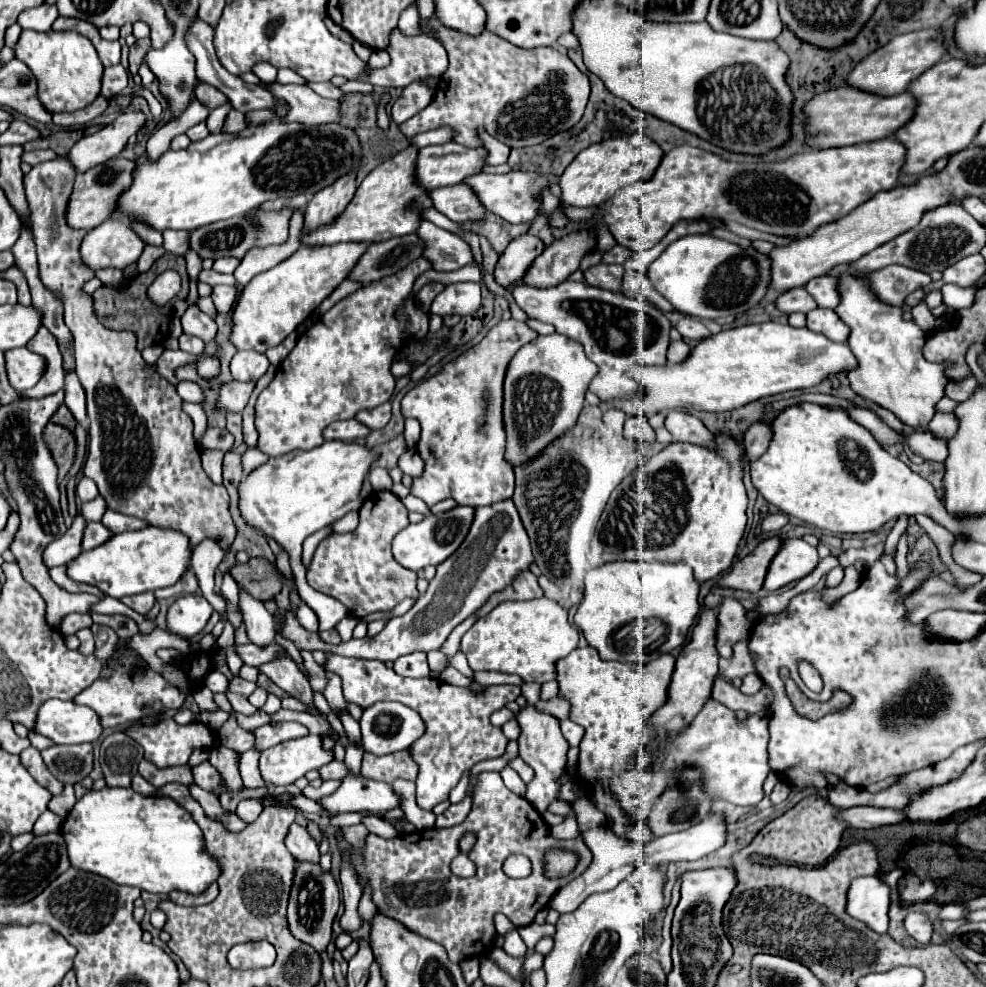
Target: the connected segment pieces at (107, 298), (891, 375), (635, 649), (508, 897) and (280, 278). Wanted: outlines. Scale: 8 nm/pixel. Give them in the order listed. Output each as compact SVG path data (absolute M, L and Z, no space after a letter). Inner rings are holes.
M164 253L160 259L154 261L154 265L146 271L146 273L138 273L136 277L130 279L128 287L124 287L122 291L118 289L110 289L110 287L98 287L94 291L94 311L98 315L98 319L102 321L102 325L106 325L108 329L116 329L116 331L134 331L138 335L138 349L150 347L154 343L162 343L168 337L168 323L172 319L172 303L166 303L164 307L156 307L148 301L146 297L146 289L148 285L166 269L174 269L180 273L182 277L182 289L178 293L180 299L188 297L188 277L186 277L186 261L182 257L176 257L172 253Z
M840 275L842 301L834 309L838 317L852 329L848 347L852 349L858 365L848 373L850 387L864 399L878 403L892 411L904 425L922 427L928 425L936 413L936 403L944 397L948 385L946 369L949 362L931 363L922 357L924 333L914 321L902 319L900 307L880 303L870 289L856 275Z
M612 561L588 571L584 583L584 601L574 615L574 623L582 629L586 641L598 649L602 659L644 665L680 647L700 611L698 581L686 563ZM648 619L658 619L664 627L656 639L642 639Z
M480 773L472 811L464 823L444 829L422 829L388 841L370 833L364 853L360 855L352 849L352 857L360 883L364 885L368 879L372 885L376 907L402 921L408 929L444 945L452 963L488 955L492 951L496 939L496 913L504 913L514 925L530 925L534 915L552 899L552 895L582 875L592 861L592 853L580 837L570 841L552 839L542 815L524 797L512 793L504 785L500 773ZM464 831L476 831L478 835L474 849L468 853L470 861L476 865L476 875L468 879L456 877L450 871L450 861L460 853L458 839ZM550 849L564 849L578 855L574 871L564 877L548 877L544 857ZM514 853L526 855L532 861L530 877L510 879L502 871L504 861Z
M364 243L300 247L292 257L256 275L244 291L240 291L240 297L232 309L232 345L236 349L254 349L264 353L268 347L284 341L320 305L320 301L346 279L364 249Z

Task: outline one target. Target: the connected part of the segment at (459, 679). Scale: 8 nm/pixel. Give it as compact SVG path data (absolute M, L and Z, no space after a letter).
M448 663L446 665L446 669L440 673L440 679L442 681L448 681L448 683L452 683L452 685L472 685L472 679L468 679L466 675L462 675L458 669L454 669L452 667L452 663Z

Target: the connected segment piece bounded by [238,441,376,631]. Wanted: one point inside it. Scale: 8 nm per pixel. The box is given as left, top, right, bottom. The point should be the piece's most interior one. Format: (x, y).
(289, 497)

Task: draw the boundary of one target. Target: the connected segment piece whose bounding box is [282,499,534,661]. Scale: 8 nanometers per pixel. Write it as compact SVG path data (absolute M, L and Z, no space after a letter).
M506 499L490 507L476 507L474 521L470 533L466 535L466 541L444 563L436 567L436 577L430 581L428 591L418 597L418 601L406 615L390 619L378 635L364 639L350 639L340 645L326 645L320 641L318 633L302 629L302 625L292 617L292 613L286 615L282 635L290 639L298 649L306 651L320 649L344 657L378 659L378 661L394 661L400 655L408 655L414 651L440 649L458 623L476 613L494 593L506 589L506 585L514 581L514 577L518 577L522 569L530 569L532 563L534 555L530 539L514 507L514 501Z

